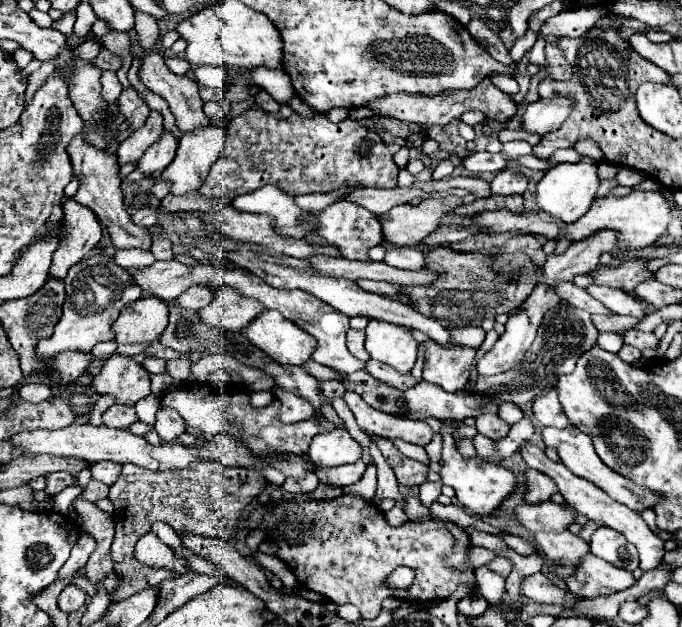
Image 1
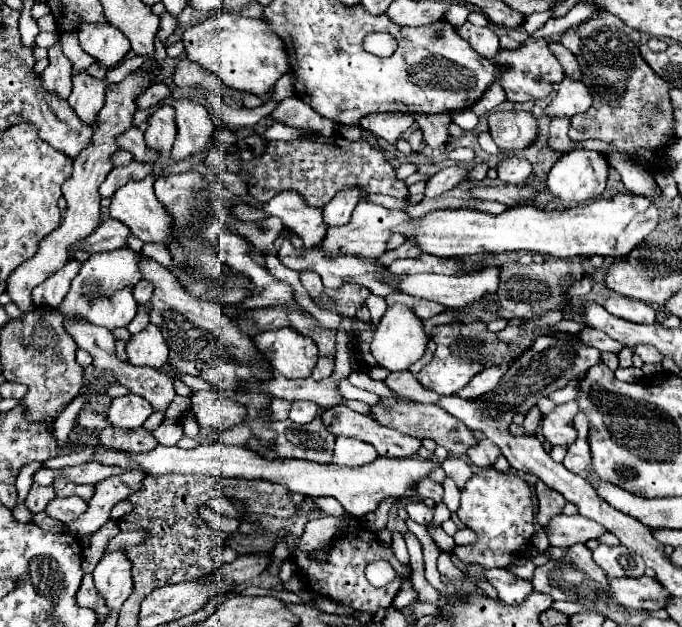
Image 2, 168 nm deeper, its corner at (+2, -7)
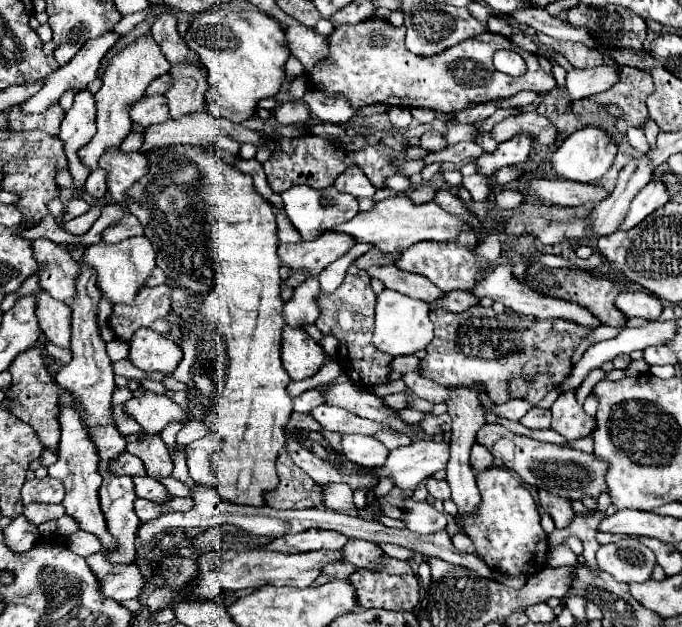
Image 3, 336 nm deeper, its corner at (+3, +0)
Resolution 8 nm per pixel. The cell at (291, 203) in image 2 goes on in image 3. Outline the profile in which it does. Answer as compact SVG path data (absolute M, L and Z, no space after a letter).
M295 185L293 189L287 189L283 193L279 193L283 199L283 207L287 217L291 219L291 223L295 225L295 229L299 231L303 241L311 241L317 235L321 235L323 231L331 229L337 223L349 221L351 217L355 217L359 213L357 207L357 199L351 195L345 195L341 191L337 191L335 187L327 187L327 189L313 189L309 185Z

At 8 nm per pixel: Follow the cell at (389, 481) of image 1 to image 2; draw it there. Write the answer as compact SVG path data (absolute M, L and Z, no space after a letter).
M324 356L324 358L318 358L318 364L316 364L316 368L314 368L314 372L312 372L312 378L316 380L316 378L326 378L326 376L330 376L330 372L334 370L334 360L332 360L332 356Z

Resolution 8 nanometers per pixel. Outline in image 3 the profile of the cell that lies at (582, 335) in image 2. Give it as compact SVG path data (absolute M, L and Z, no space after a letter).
M473 307L463 313L451 313L447 309L431 311L429 318L435 325L435 337L427 345L427 355L421 359L419 373L431 381L437 381L439 385L451 387L451 385L469 385L469 383L485 383L489 391L495 391L495 403L509 401L509 387L507 381L511 377L527 377L533 381L533 387L527 393L527 401L537 405L555 385L563 381L565 375L569 375L573 364L571 356L573 351L581 345L581 341L591 333L589 327L577 327L573 321L565 319L543 319L543 321L531 321L527 327L523 327L523 317L517 313L493 313L491 307Z

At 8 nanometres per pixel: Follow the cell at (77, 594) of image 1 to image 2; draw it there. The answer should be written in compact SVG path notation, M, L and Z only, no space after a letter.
M84 574L82 578L82 588L78 590L78 604L86 606L86 608L98 608L102 604L106 604L106 600L98 594L92 574Z

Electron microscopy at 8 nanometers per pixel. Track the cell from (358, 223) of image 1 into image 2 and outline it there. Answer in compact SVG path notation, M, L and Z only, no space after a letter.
M344 188L340 190L326 206L324 206L324 220L328 226L348 224L352 210L358 202L362 202L366 192L362 188Z

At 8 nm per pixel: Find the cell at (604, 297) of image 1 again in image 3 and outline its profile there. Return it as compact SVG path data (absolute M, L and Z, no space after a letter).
M645 291L619 293L615 299L615 305L625 317L643 317L651 321L659 319L663 311L663 303Z

